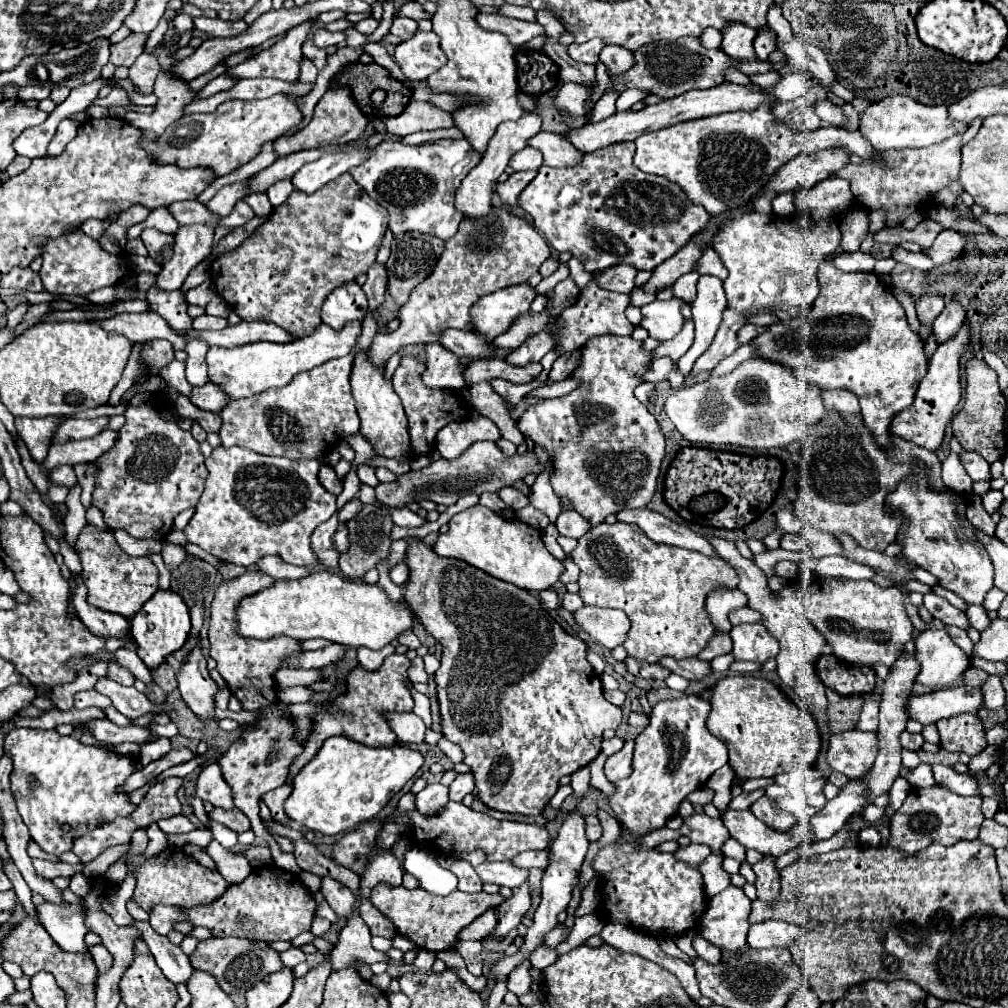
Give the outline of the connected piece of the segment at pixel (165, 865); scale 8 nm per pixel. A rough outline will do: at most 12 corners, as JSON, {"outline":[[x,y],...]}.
{"outline":[[169,846],[137,868],[133,900],[191,908],[227,888],[217,870]]}

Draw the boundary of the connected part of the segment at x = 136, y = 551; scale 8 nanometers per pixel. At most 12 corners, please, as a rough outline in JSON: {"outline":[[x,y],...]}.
{"outline":[[115,530],[115,542],[129,556],[161,552],[157,540],[137,540]]}

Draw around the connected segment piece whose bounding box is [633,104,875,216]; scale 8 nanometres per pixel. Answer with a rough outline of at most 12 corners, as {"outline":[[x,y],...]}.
{"outline":[[765,104],[647,132],[633,164],[717,216],[781,164],[859,132],[795,132]]}

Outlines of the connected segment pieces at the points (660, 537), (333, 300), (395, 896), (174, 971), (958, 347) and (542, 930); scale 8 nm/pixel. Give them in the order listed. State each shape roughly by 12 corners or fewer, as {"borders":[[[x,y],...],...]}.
{"borders":[[[649,508],[621,510],[653,542],[717,556],[691,528]],[[357,282],[335,288],[323,324],[341,330],[363,320],[367,296]],[[379,882],[371,902],[423,950],[457,944],[501,894]],[[133,920],[163,974],[187,982],[191,962],[167,936],[149,922]],[[969,328],[937,348],[891,434],[935,452],[961,400]],[[577,810],[551,844],[553,864],[519,952],[491,966],[495,982],[529,960],[559,926],[589,848]]]}

